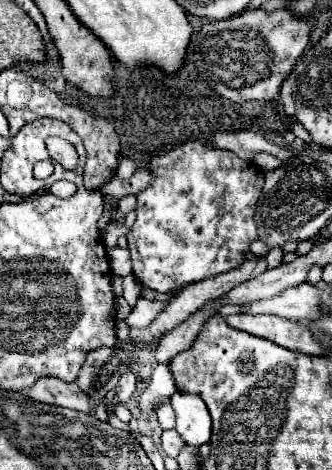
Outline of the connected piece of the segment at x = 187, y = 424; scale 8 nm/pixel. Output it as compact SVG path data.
M176 391L170 401L176 413L176 431L186 445L200 447L208 443L212 435L212 419L202 397Z

